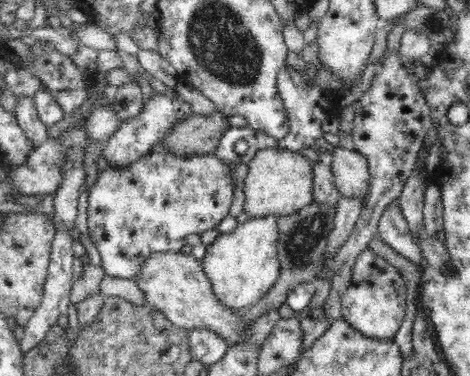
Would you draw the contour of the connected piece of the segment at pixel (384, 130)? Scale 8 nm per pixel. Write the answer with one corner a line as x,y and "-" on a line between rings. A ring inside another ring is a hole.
398,49
380,63
381,71
376,72
370,88
353,106
354,125
350,135
354,140
355,149
368,160
370,181
368,191
363,198
361,216
352,234
345,244
340,246
329,264
329,268
334,270
334,275
331,290
323,304
329,325
342,316
341,299
350,288
353,265
361,252
372,242
383,211
401,196
405,183
412,175
418,156
423,149
423,140
433,124
431,108
419,85
421,77
411,71
420,62
401,55

